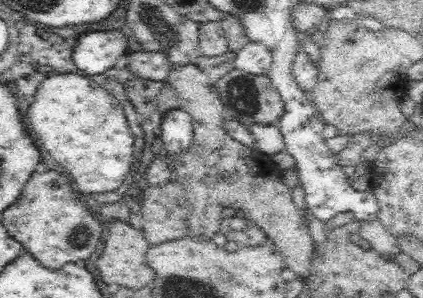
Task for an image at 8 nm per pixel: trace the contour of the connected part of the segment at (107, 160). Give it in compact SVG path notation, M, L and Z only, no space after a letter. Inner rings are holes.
M53 74L47 76L35 92L33 102L29 104L29 124L37 132L41 146L69 170L75 178L79 190L83 194L91 192L107 192L121 186L123 176L129 172L131 158L133 158L133 136L129 134L127 120L123 114L121 104L107 94L97 82L89 80L87 76L79 74Z

